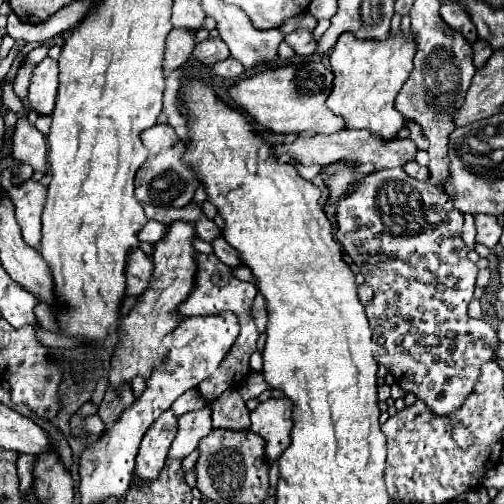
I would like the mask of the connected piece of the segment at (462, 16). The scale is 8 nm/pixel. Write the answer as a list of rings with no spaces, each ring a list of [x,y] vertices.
[[[454,1],[454,3],[444,3],[444,5],[440,7],[440,17],[444,19],[444,23],[446,23],[450,29],[458,31],[468,43],[474,43],[474,41],[478,39],[478,35],[476,35],[476,31],[474,31],[474,23],[470,21],[466,9],[464,9],[458,1]]]

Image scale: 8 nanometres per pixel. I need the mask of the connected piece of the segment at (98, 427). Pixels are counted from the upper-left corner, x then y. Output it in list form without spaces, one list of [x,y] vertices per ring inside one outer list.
[[[90,415],[90,417],[86,419],[84,427],[86,427],[88,433],[94,433],[94,435],[100,435],[100,433],[106,429],[106,427],[104,427],[104,421],[102,421],[98,415]]]

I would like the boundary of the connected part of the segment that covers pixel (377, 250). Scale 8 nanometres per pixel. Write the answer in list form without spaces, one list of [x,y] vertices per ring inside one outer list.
[[[394,167],[394,169],[380,169],[374,171],[370,175],[366,175],[364,179],[360,179],[354,189],[350,193],[346,193],[338,205],[336,205],[336,221],[338,221],[338,229],[336,229],[336,241],[342,245],[344,253],[352,257],[352,261],[360,267],[360,273],[364,275],[366,283],[374,289],[374,299],[365,306],[370,327],[374,331],[374,339],[376,343],[373,346],[374,357],[378,365],[383,365],[386,369],[390,369],[390,373],[394,375],[394,379],[398,381],[398,385],[404,391],[414,393],[420,401],[424,401],[434,413],[438,415],[448,415],[452,411],[456,411],[458,407],[462,407],[462,403],[466,401],[466,395],[472,393],[474,383],[478,381],[480,375],[480,367],[482,363],[490,361],[494,357],[494,351],[498,347],[498,337],[496,331],[492,329],[490,323],[482,321],[482,319],[472,319],[468,317],[466,309],[468,303],[472,301],[474,295],[474,283],[476,283],[476,273],[478,267],[466,257],[468,249],[464,247],[460,235],[462,235],[462,225],[464,225],[464,217],[462,213],[454,207],[454,199],[450,195],[446,195],[444,191],[438,191],[438,187],[434,187],[428,181],[418,181],[412,179],[410,175],[406,175],[406,171],[402,171],[402,167]]]

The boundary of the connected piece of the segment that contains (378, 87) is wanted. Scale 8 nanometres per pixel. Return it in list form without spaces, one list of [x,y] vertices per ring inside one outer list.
[[[412,29],[390,33],[384,41],[356,39],[350,33],[342,33],[334,45],[334,53],[330,53],[334,87],[326,105],[346,119],[348,129],[370,129],[384,139],[394,139],[404,127],[404,117],[396,111],[394,99],[412,71],[414,51]]]

